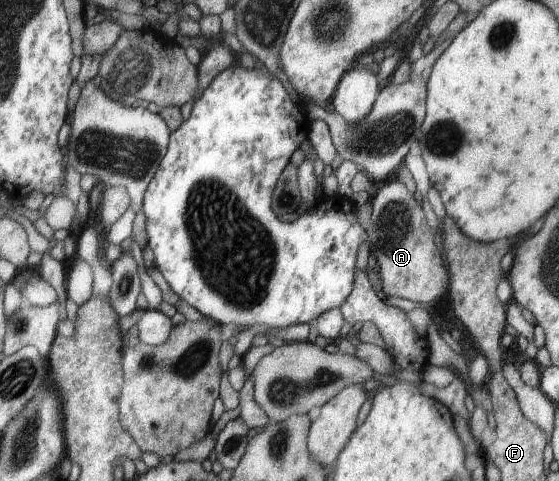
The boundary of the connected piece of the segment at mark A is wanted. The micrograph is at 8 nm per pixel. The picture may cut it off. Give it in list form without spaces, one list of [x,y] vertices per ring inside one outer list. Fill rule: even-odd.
[[[400,181],[385,182],[384,186],[374,194],[370,200],[371,215],[370,220],[365,228],[368,231],[368,243],[370,253],[378,259],[382,277],[381,290],[385,296],[398,296],[406,298],[412,302],[430,302],[436,296],[444,294],[448,288],[448,278],[446,278],[446,268],[440,258],[440,250],[434,244],[434,234],[426,224],[424,214],[422,214],[421,204],[416,204],[414,196]]]

